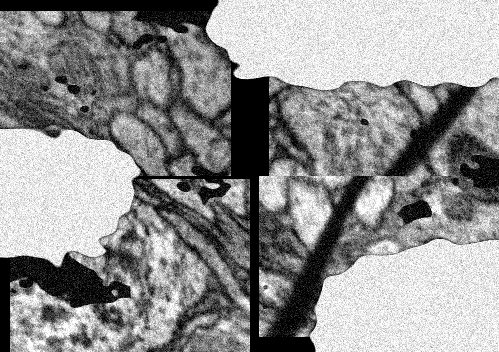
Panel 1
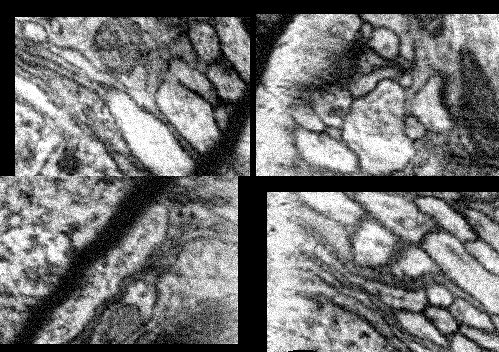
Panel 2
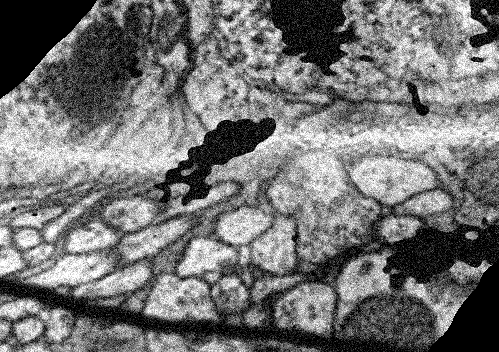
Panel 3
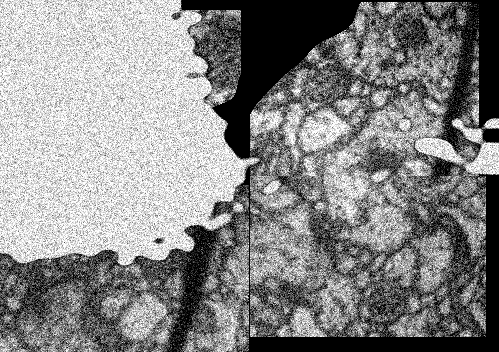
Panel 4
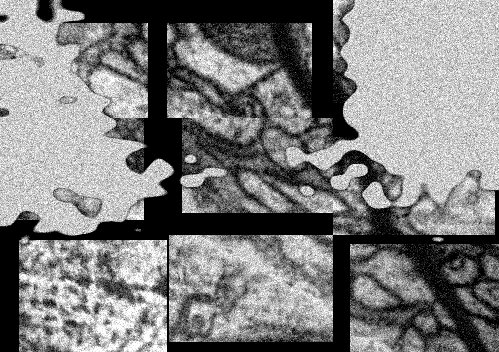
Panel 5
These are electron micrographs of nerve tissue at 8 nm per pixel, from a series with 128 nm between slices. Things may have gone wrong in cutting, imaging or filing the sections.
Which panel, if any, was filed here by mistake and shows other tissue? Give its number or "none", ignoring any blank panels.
4

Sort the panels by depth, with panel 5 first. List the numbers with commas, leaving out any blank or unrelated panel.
5, 3, 2, 1

